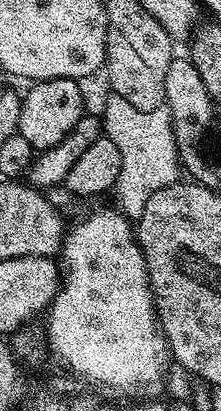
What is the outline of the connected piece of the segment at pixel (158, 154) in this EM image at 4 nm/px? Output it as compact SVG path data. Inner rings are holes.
M111 93L101 113L102 131L119 151L119 180L113 189L116 205L125 217L141 218L152 193L178 181L181 169L175 144L172 109L163 104L153 110L139 110L121 96Z

